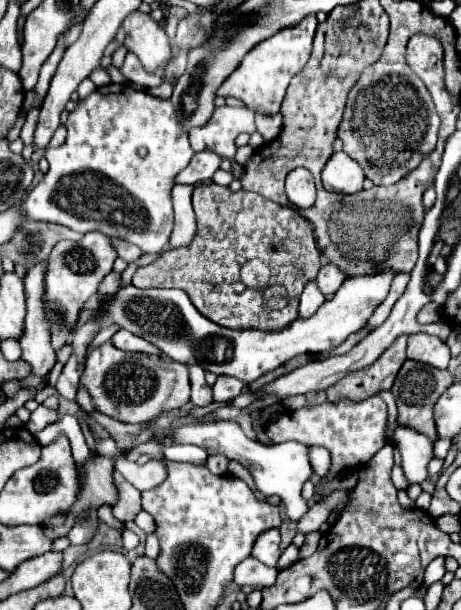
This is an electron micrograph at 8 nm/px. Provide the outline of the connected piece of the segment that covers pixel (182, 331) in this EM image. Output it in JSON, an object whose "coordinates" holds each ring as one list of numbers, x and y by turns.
{"coordinates":[[395,270,365,274,347,278,333,298,325,300,323,306,311,318,297,318,283,330,233,330,207,320,189,300,183,290,177,288,149,288,141,290,133,284,119,286,113,296,105,302,93,306,93,320,97,320,99,330,117,324,131,334,139,334,147,342,161,348,169,358,181,364,201,364,217,376,235,376,245,384,255,382,267,372,283,366,287,360,299,354,319,354,341,346,349,334,363,328,375,308,385,300,387,290,397,276]]}

